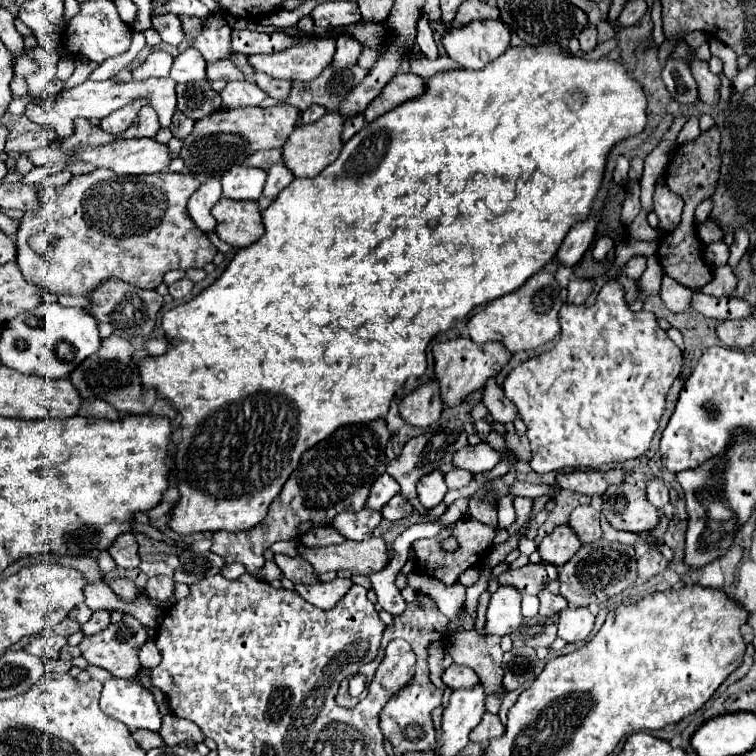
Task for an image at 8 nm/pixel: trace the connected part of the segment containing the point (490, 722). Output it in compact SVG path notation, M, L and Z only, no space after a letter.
M485 712L485 718L481 720L481 724L479 724L477 728L473 728L473 732L471 732L469 738L471 738L473 742L487 744L491 738L501 736L503 732L505 732L505 728L503 728L499 716L497 716L497 714L489 714L489 712Z

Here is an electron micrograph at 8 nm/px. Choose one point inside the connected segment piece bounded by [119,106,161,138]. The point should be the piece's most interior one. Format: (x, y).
(146, 124)

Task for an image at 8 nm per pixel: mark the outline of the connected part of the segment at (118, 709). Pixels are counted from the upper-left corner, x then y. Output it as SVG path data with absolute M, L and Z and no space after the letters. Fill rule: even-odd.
M111 678L101 692L101 710L123 722L129 730L161 728L161 714L153 694L135 680Z

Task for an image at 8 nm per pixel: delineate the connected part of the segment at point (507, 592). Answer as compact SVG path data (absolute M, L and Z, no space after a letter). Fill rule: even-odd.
M501 586L491 594L485 618L485 634L513 634L521 624L521 594L513 586Z

